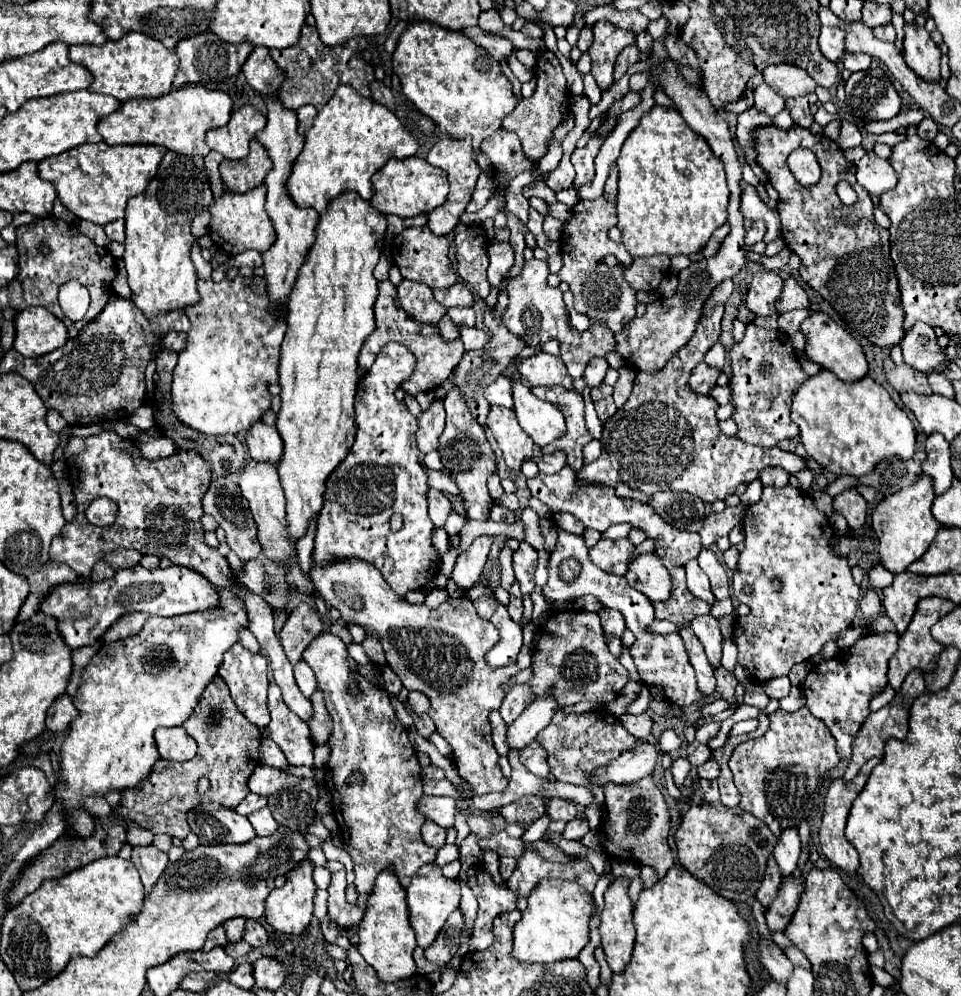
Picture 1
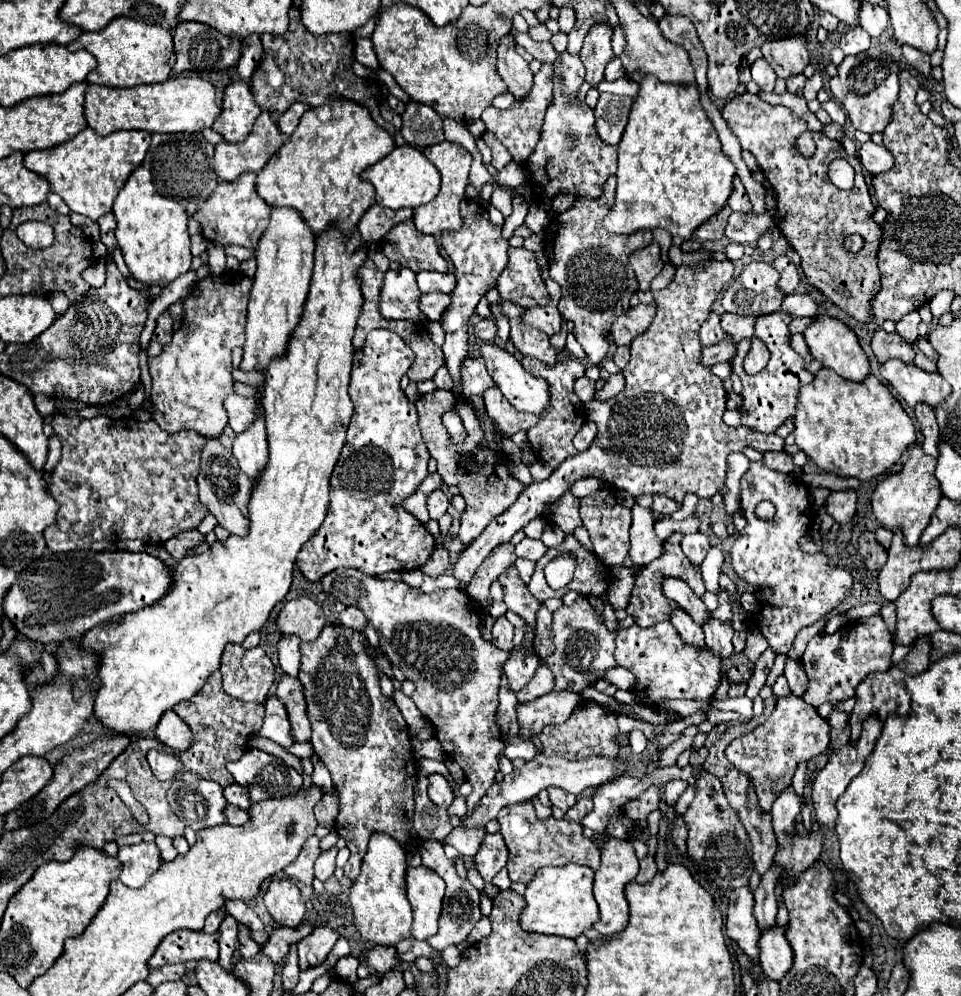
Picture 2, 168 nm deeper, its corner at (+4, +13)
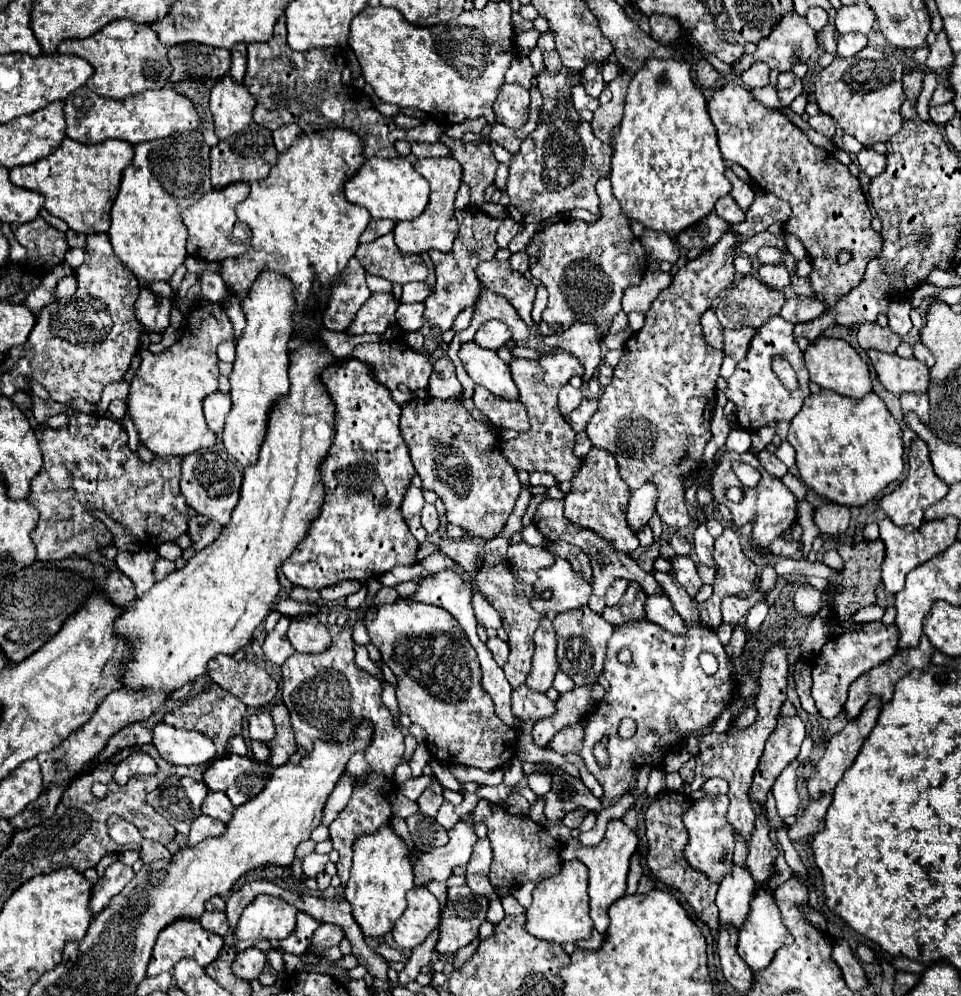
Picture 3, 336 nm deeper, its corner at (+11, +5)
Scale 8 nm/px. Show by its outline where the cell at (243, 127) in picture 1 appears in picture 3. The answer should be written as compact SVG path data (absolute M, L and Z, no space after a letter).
M227 74L213 86L209 108L215 120L215 134L219 136L219 140L225 140L231 134L241 132L241 128L251 122L255 98L243 84L233 82Z

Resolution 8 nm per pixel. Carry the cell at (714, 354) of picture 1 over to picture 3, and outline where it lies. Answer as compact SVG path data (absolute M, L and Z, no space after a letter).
M707 310L703 316L701 316L701 326L703 326L703 334L705 334L705 340L709 346L721 350L723 348L723 326L721 322L717 320L715 316L715 310Z

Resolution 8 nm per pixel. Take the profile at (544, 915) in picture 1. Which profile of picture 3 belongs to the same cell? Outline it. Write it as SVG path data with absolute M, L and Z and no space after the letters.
M581 860L565 862L557 876L545 878L533 890L533 904L527 908L527 932L535 938L565 944L577 942L591 936L593 920L589 918L589 896L587 896L587 866Z

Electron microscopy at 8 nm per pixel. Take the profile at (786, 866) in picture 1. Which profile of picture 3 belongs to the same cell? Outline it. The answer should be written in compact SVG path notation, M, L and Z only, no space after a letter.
M793 760L777 778L775 786L773 786L773 796L777 800L777 812L781 818L789 818L797 814L797 806L799 806L799 796L797 796L797 768L801 764L797 760Z

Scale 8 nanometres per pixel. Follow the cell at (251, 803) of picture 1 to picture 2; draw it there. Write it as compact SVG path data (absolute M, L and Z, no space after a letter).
M232 784L232 786L226 786L224 788L224 796L230 804L236 804L240 808L248 808L252 802L250 802L250 796L248 796L248 788L240 786L240 784Z

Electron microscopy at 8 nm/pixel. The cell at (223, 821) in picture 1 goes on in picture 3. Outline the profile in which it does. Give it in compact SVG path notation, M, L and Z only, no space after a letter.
M169 776L161 782L157 790L147 796L149 806L153 806L167 822L181 834L189 832L189 824L201 816L201 804L207 796L203 782L193 778Z

